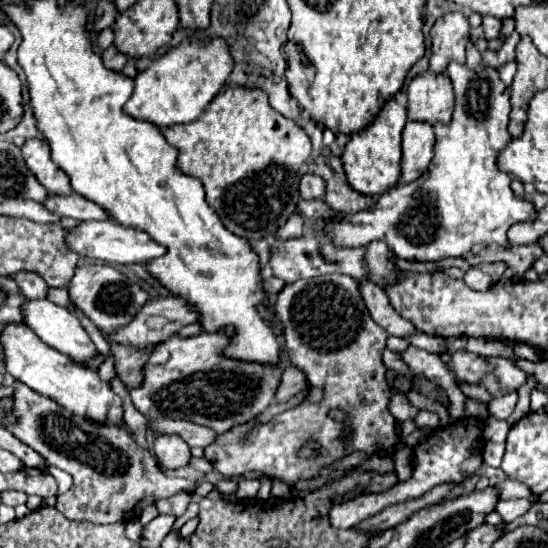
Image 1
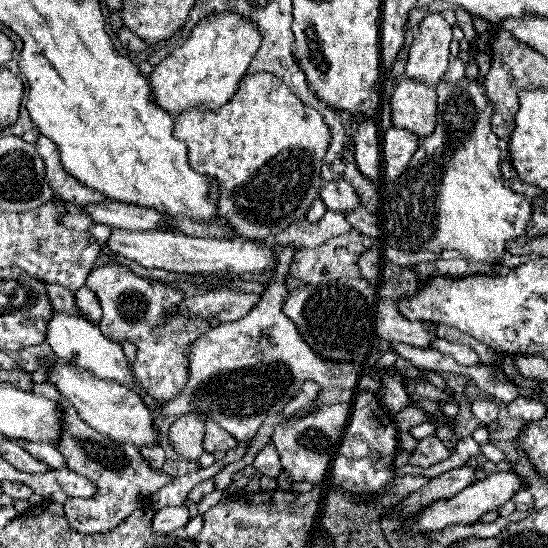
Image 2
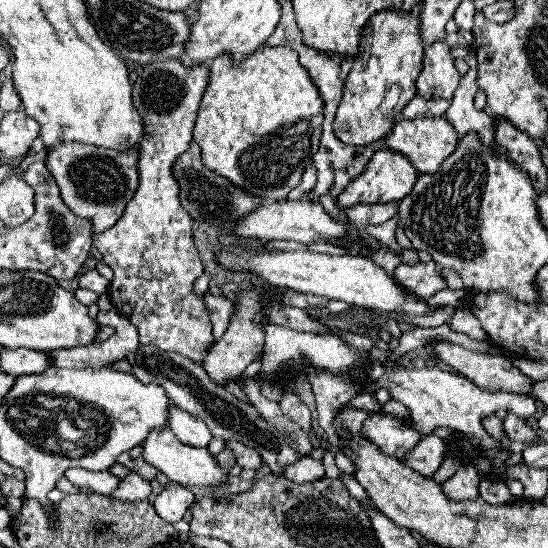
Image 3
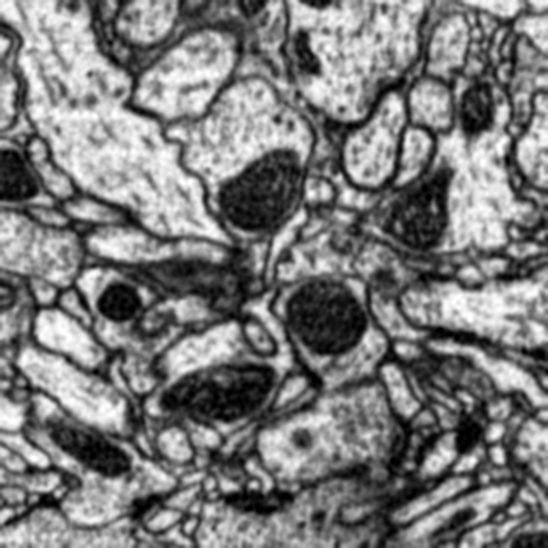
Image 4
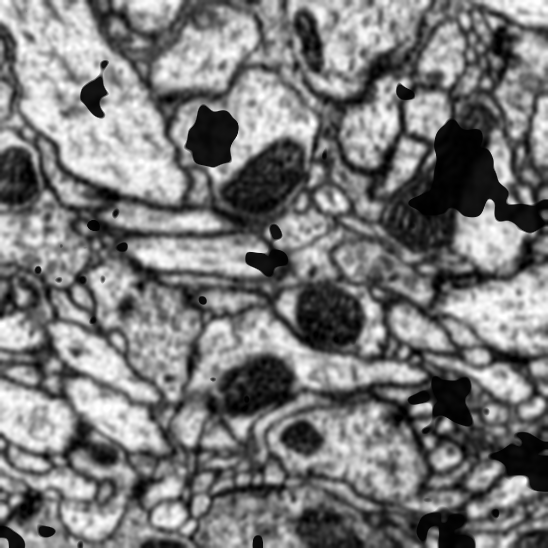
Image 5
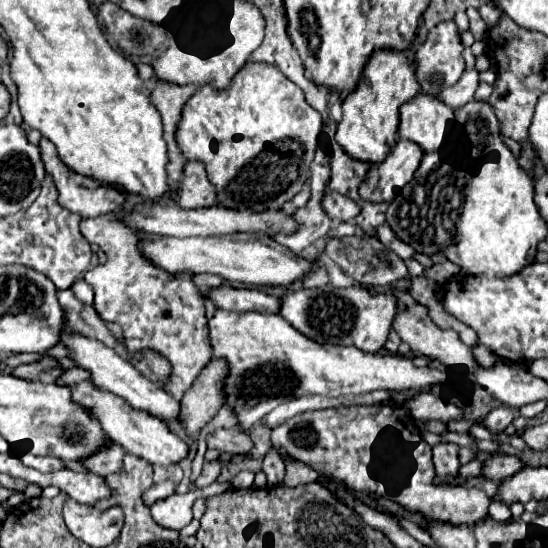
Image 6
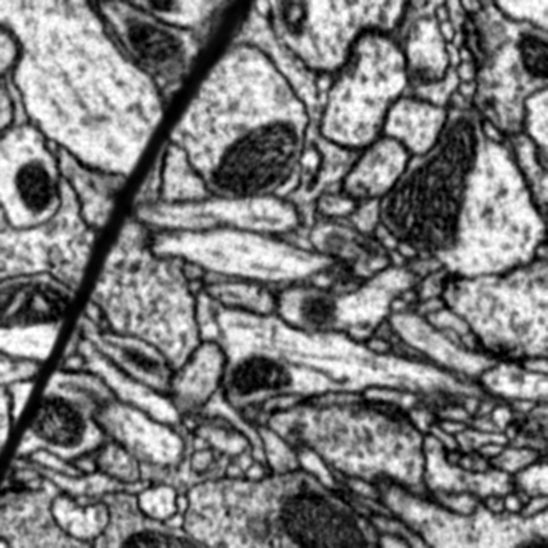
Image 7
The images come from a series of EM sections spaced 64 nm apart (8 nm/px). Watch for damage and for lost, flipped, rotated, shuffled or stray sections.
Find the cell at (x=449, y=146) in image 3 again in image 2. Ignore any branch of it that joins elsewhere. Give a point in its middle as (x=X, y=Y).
(x=413, y=102)

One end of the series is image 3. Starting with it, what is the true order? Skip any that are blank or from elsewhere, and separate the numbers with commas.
3, 7, 6, 5, 2, 4, 1

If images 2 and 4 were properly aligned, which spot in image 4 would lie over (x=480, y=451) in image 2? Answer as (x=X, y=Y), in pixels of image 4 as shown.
(x=492, y=452)

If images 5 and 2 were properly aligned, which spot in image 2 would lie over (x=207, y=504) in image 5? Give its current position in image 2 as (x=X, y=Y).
(x=213, y=505)

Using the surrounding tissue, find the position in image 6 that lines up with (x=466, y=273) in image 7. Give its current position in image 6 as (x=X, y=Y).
(x=474, y=277)

